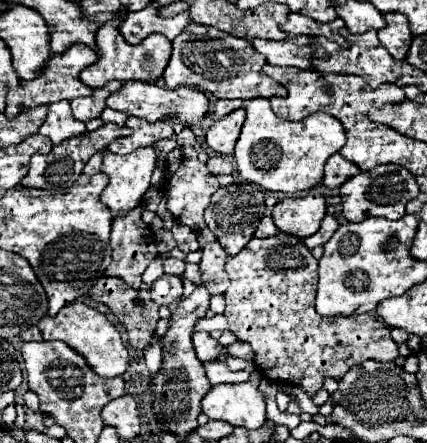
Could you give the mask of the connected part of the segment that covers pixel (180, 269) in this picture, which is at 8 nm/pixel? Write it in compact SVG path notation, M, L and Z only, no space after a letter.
M168 257L164 259L164 273L170 273L170 275L182 275L184 273L184 261L182 259L174 259L174 257Z

